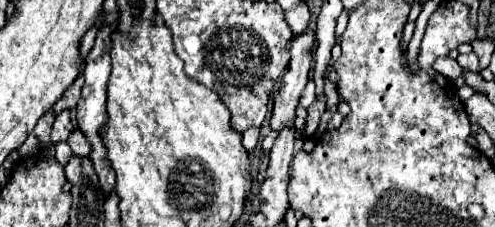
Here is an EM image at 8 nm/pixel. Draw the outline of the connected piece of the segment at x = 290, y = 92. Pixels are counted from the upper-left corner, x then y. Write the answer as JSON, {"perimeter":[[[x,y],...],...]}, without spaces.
{"perimeter":[[[307,26],[305,32],[291,38],[291,62],[281,80],[281,88],[275,94],[275,106],[271,116],[271,128],[281,130],[283,126],[291,126],[295,118],[295,106],[299,104],[299,96],[309,82],[309,70],[315,58],[317,36],[315,28]]]}

